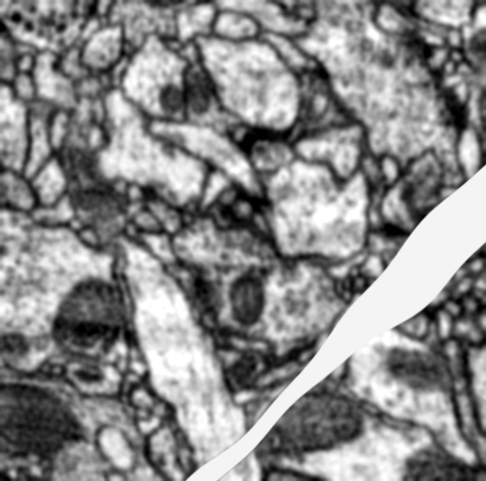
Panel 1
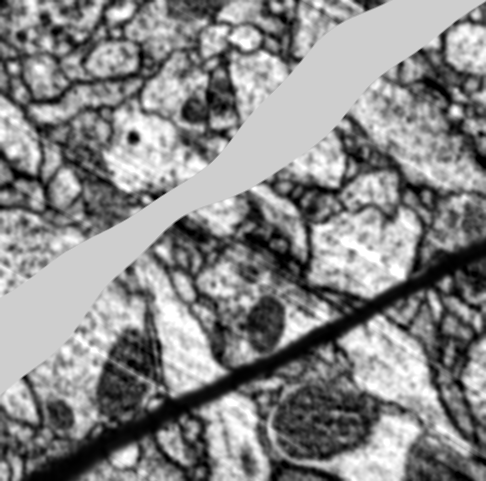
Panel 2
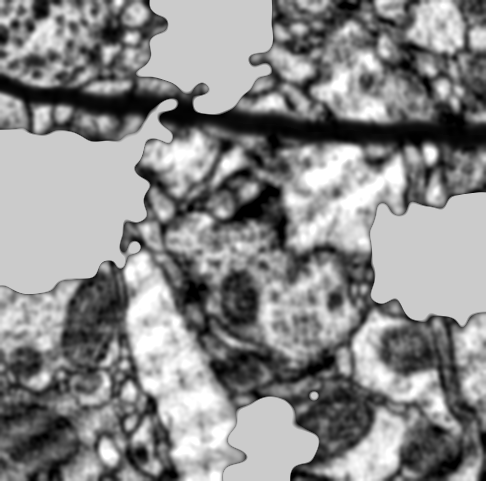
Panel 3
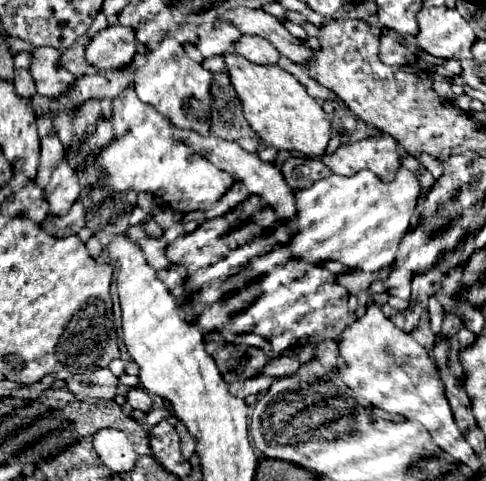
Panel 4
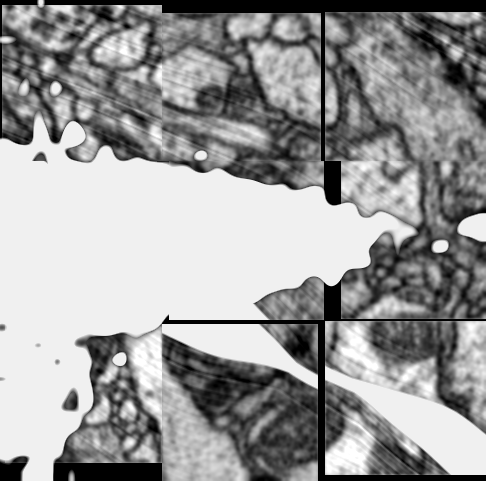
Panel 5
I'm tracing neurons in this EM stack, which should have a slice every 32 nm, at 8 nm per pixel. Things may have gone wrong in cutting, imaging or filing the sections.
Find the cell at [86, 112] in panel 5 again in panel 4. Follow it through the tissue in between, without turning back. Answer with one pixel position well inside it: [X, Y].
[63, 124]

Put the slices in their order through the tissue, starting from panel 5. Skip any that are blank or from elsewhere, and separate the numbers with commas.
5, 3, 1, 4, 2

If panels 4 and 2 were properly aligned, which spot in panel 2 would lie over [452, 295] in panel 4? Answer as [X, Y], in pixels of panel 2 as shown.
[449, 291]

